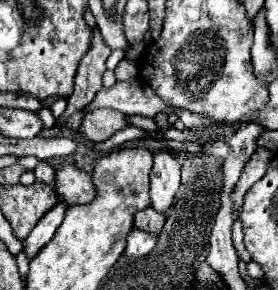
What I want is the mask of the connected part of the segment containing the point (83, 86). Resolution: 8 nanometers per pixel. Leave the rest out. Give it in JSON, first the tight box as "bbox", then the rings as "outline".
{"bbox":[58,26,112,122],"outline":[[[96,26],[92,30],[90,50],[82,56],[78,64],[76,84],[74,84],[74,92],[68,98],[66,114],[62,114],[58,122],[64,122],[66,116],[82,112],[92,102],[96,92],[102,88],[102,74],[106,70],[106,58],[110,56],[110,52],[112,50],[106,46],[106,42],[102,42],[102,34],[98,34],[98,26]]]}

